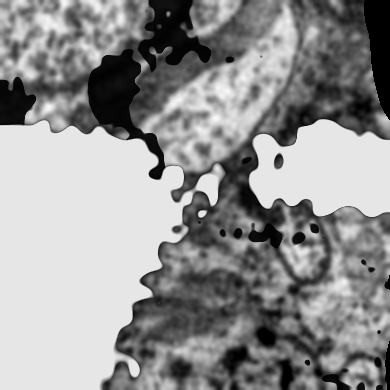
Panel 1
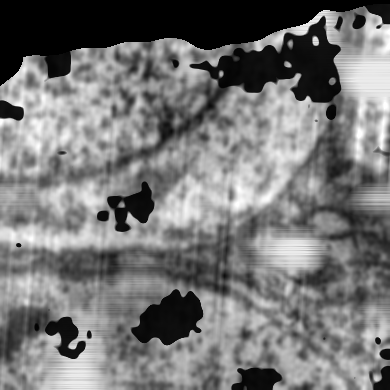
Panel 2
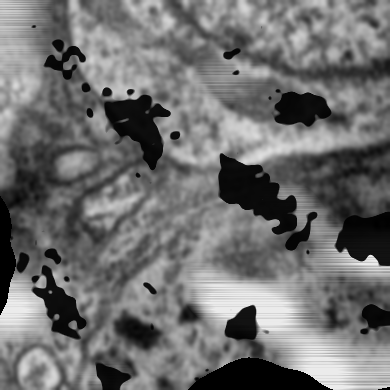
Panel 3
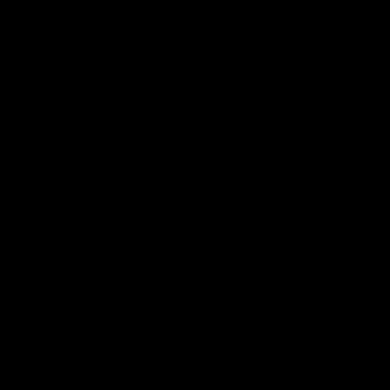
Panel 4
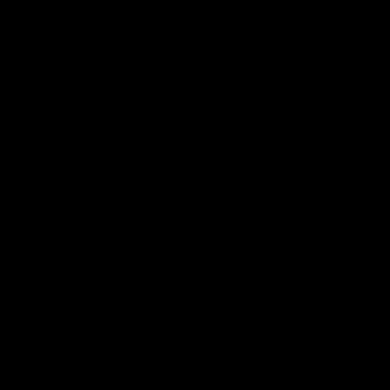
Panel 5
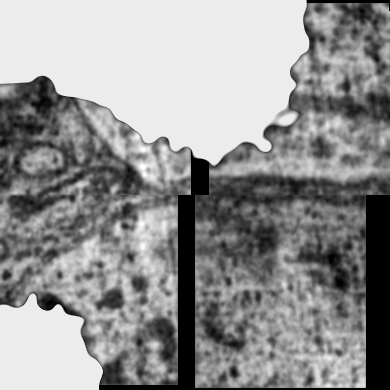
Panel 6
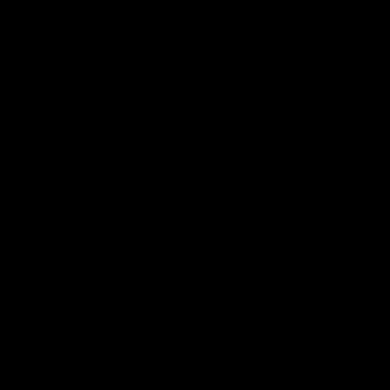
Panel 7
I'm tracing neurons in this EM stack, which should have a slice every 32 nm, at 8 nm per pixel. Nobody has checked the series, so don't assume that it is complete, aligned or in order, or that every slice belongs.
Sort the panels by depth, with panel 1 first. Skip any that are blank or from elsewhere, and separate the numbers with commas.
1, 3, 6, 2

